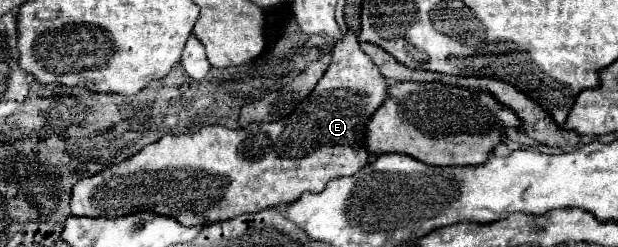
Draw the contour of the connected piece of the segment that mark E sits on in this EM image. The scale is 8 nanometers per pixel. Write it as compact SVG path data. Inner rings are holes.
M348 32L332 50L332 62L298 108L278 122L254 122L246 128L230 130L220 124L202 126L194 134L164 134L158 142L144 146L132 158L112 164L94 176L80 178L70 196L72 216L124 216L134 210L154 210L164 216L172 216L184 226L196 226L218 220L230 220L240 214L254 214L270 206L290 204L304 192L322 192L326 182L340 176L352 176L364 168L370 160L366 148L366 124L372 114L388 98L388 82L380 74L378 66L364 54L356 42L356 36Z

